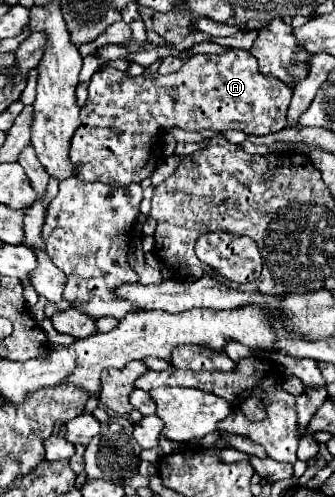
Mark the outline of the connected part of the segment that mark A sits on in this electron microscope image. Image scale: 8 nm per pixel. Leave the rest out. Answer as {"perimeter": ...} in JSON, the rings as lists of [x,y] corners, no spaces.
{"perimeter":[[[227,49],[219,55],[199,53],[193,55],[179,71],[169,75],[155,73],[155,83],[147,77],[131,77],[117,69],[101,69],[91,77],[87,103],[81,107],[81,127],[71,141],[71,161],[77,163],[77,177],[83,181],[101,181],[107,185],[123,187],[139,183],[153,175],[161,159],[161,135],[171,127],[183,131],[229,131],[241,129],[247,135],[269,135],[287,127],[287,109],[293,89],[283,85],[277,77],[259,73],[255,57],[245,49]]]}

